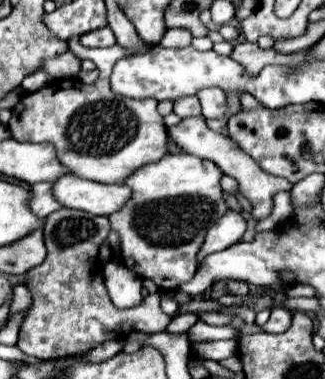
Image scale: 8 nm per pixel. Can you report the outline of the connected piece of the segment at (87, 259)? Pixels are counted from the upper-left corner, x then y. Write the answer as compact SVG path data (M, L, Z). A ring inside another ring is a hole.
M61 208L45 218L47 258L25 274L25 286L33 294L33 302L19 328L17 348L23 354L37 360L65 358L71 352L89 352L105 340L123 340L131 332L163 332L171 322L159 308L161 292L149 294L137 308L119 310L113 306L103 282L101 262L97 260L99 246L109 230L111 224L105 216L93 216L81 210ZM45 230L49 230L49 236Z

